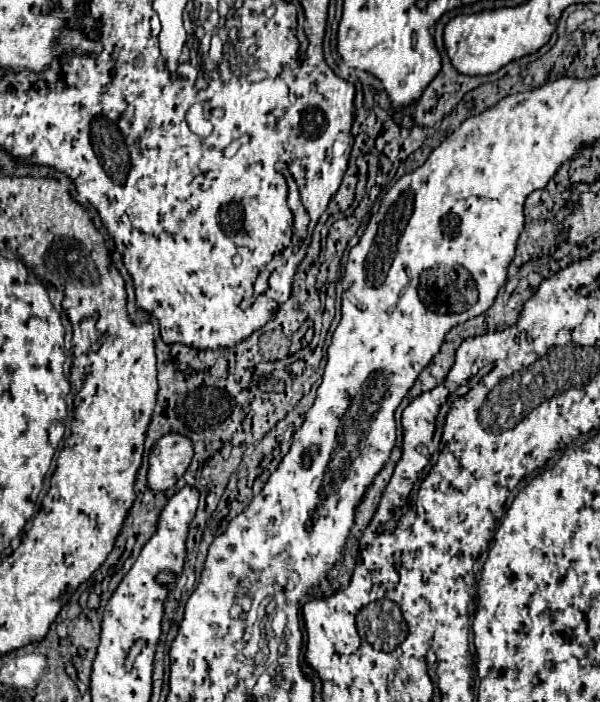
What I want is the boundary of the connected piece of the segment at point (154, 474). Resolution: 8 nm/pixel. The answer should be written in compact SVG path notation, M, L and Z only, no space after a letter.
M167 434L159 438L149 454L147 486L151 490L169 490L185 474L193 458L193 444L185 436Z

